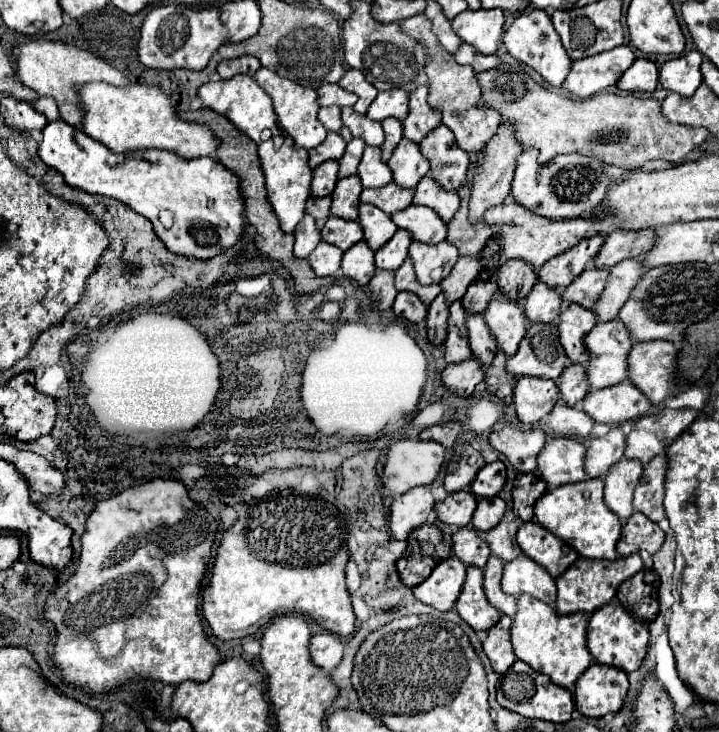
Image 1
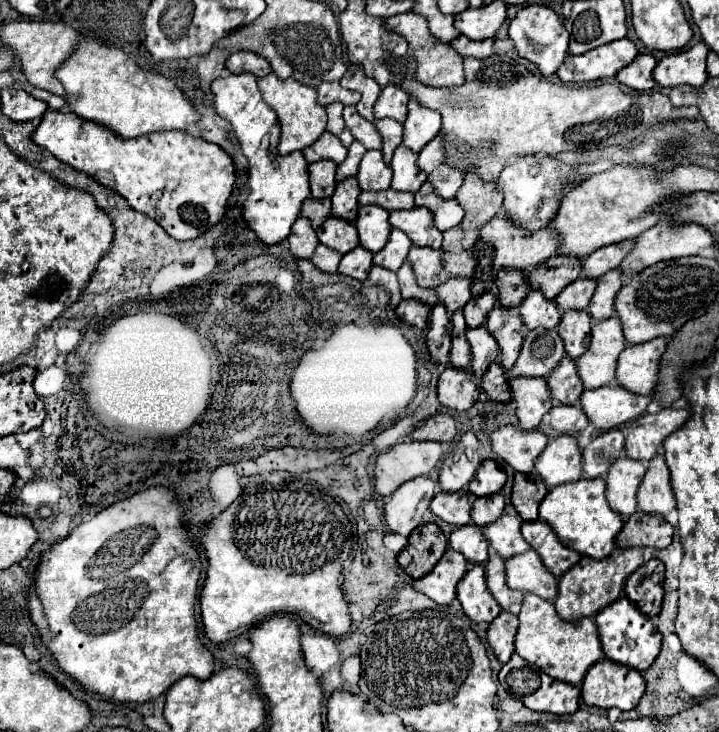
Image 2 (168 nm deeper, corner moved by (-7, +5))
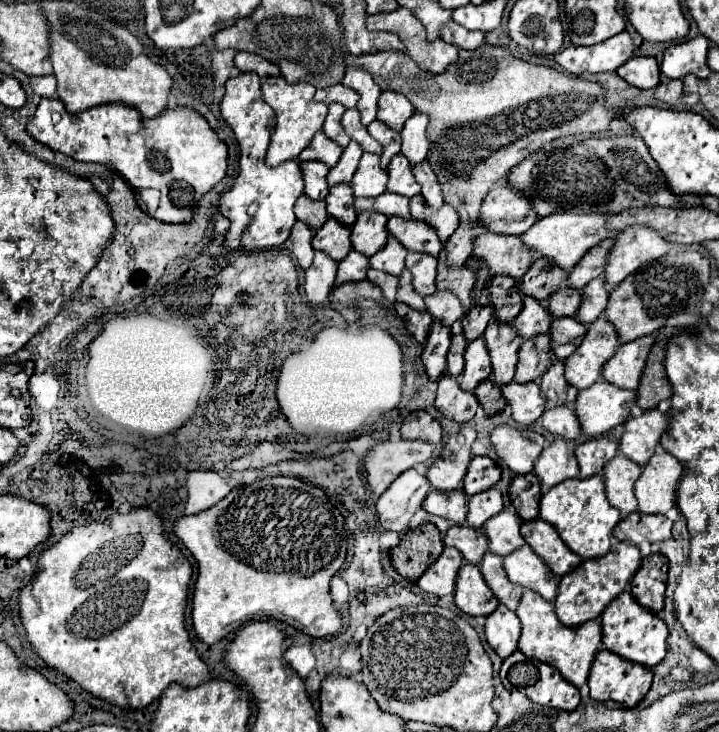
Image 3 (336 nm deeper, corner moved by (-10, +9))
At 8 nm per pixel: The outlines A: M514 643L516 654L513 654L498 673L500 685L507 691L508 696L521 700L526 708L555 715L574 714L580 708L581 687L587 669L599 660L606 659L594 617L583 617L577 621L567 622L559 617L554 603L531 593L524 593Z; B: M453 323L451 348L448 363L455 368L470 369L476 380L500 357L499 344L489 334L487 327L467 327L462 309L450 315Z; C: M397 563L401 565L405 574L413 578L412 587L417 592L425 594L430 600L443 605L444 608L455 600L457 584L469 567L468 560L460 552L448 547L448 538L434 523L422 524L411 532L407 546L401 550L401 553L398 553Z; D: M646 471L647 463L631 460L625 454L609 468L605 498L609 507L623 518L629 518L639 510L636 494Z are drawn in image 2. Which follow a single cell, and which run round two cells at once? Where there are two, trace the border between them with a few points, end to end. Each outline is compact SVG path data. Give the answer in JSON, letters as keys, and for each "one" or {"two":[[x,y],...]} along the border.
{"A":{"two":[[516,652],[540,667],[548,675],[580,687]]},"B":{"two":[[468,327],[465,336],[470,348],[470,368]]},"C":{"two":[[447,546],[435,565],[427,573],[414,580]]},"D":"one"}

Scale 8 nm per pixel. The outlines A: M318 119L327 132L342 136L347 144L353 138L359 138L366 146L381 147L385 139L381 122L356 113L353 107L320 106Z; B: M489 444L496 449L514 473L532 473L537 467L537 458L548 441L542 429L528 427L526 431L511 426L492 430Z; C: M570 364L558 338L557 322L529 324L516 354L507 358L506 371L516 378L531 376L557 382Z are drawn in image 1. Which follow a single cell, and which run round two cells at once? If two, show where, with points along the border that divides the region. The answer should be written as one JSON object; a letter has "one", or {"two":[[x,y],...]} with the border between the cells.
{"A":{"two":[[341,108],[340,120],[353,137]]},"B":"one","C":"one"}

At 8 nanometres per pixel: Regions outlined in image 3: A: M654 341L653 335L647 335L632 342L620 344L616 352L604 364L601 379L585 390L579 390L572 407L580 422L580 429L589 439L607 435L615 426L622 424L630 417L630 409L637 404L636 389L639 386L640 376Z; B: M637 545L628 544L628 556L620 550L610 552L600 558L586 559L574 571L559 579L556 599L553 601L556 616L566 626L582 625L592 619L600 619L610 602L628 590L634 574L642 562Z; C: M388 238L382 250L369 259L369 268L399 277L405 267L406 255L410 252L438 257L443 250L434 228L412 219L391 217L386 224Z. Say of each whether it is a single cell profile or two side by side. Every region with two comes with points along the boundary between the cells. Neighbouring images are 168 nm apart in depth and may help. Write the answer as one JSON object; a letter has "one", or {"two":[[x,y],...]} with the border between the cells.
{"A":{"two":[[601,379],[619,387],[635,391]]},"B":"one","C":{"two":[[389,235],[399,243],[408,252]]}}

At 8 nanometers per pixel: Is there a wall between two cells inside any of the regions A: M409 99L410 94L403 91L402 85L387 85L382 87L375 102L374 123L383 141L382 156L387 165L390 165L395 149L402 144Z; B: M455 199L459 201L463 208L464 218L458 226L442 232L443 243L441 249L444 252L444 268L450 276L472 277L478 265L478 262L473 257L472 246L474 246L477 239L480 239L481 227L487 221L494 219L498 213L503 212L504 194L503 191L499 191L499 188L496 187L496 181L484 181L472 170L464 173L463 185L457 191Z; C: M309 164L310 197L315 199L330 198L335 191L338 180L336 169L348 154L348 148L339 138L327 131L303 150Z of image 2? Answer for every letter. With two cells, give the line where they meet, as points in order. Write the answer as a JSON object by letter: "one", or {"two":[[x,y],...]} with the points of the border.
{"A":{"two":[[374,119],[388,117],[402,123]]},"B":{"two":[[460,222],[463,229],[462,245],[471,249]]},"C":{"two":[[309,164],[320,159],[328,159],[337,164]]}}

